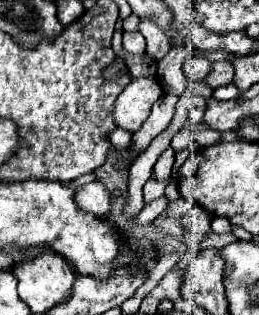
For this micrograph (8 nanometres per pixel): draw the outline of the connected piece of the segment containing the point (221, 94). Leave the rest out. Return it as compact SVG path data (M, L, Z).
M230 83L228 85L219 87L218 89L215 89L213 91L212 97L218 100L231 100L238 98L239 92L230 92L230 91L238 91L234 83Z

